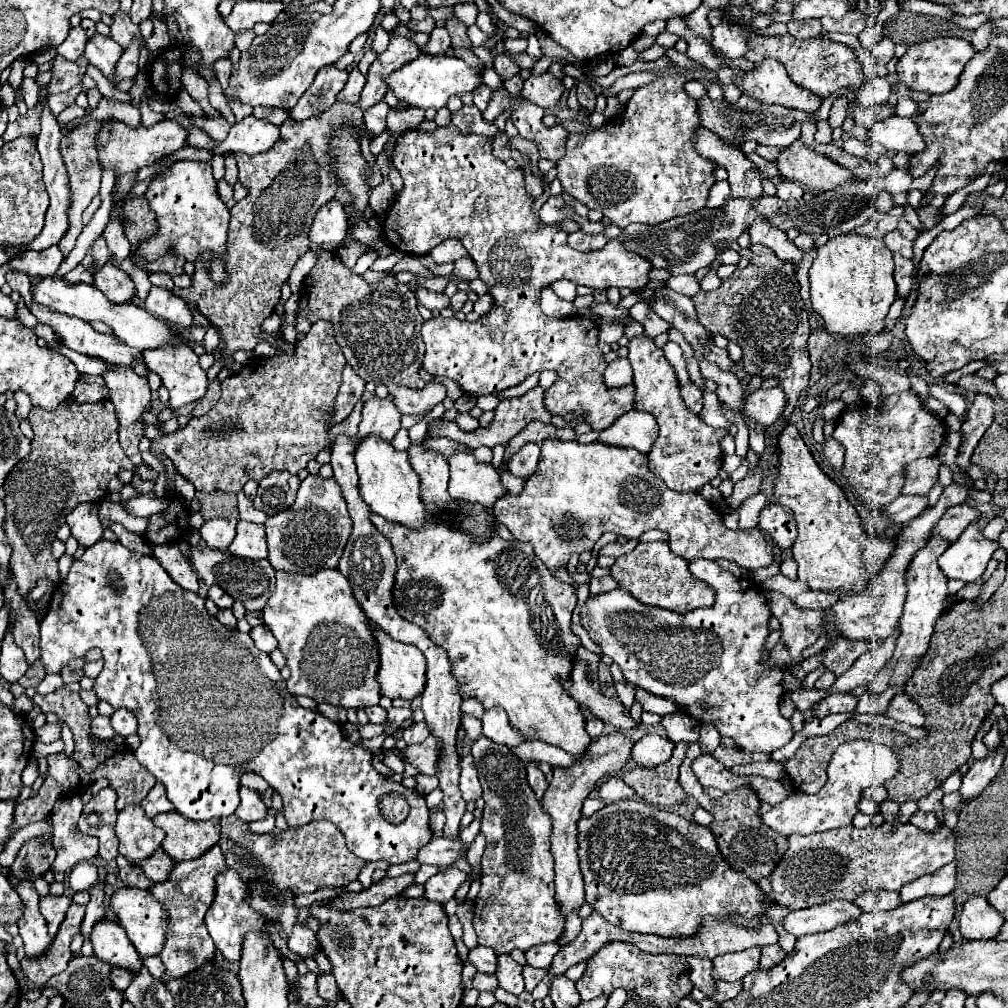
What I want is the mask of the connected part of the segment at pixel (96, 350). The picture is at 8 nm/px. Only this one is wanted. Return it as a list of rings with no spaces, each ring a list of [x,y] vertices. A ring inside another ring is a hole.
[[[31,302],[29,306],[31,314],[41,322],[41,324],[47,324],[51,326],[65,342],[65,346],[69,346],[71,350],[75,352],[81,352],[81,354],[89,354],[89,356],[95,356],[95,358],[103,358],[111,364],[123,364],[123,366],[133,366],[133,364],[143,364],[143,356],[141,356],[141,350],[137,348],[129,348],[125,342],[121,342],[119,338],[115,338],[113,334],[99,334],[95,332],[87,322],[79,320],[79,318],[71,318],[71,316],[65,316],[57,310],[51,310],[47,306],[41,306],[39,302]]]

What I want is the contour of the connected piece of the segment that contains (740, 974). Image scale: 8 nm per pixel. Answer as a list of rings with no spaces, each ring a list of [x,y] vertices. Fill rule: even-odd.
[[[753,946],[741,952],[729,952],[713,960],[713,978],[725,980],[725,982],[737,982],[745,978],[749,972],[759,968],[759,956],[761,948]]]

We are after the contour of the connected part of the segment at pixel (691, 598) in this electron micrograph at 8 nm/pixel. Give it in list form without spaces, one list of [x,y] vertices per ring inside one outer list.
[[[639,542],[633,552],[623,554],[611,568],[611,576],[615,576],[621,588],[629,590],[643,604],[663,606],[675,612],[691,612],[699,606],[713,606],[715,590],[707,582],[699,582],[687,570],[687,560],[675,556],[669,550],[667,542]]]

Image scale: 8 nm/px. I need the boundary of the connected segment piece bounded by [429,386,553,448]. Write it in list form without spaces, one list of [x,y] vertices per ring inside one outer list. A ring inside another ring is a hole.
[[[541,386],[529,390],[527,394],[519,396],[519,398],[511,398],[511,400],[501,400],[494,409],[493,421],[487,428],[477,428],[475,432],[463,432],[459,430],[459,426],[455,422],[443,422],[443,420],[435,420],[431,426],[429,426],[429,436],[447,436],[451,440],[457,440],[461,444],[467,444],[469,448],[479,448],[479,446],[497,446],[497,444],[507,444],[513,436],[517,436],[521,432],[521,428],[531,422],[531,420],[541,420],[541,422],[551,422],[551,412],[545,408],[543,404],[543,396],[545,396],[545,390]]]

